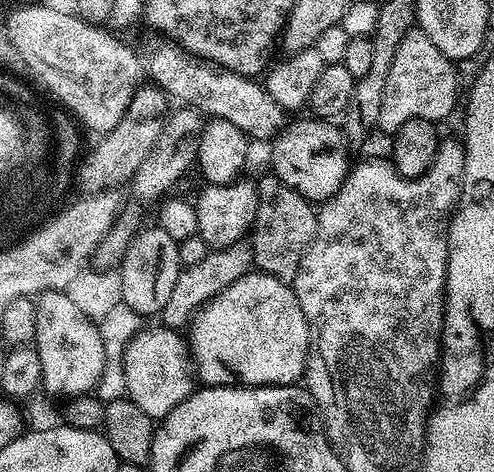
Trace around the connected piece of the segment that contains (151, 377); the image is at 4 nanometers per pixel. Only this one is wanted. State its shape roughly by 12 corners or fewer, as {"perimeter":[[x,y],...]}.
{"perimeter":[[141,329],[125,348],[126,397],[169,416],[197,388],[188,339]]}

